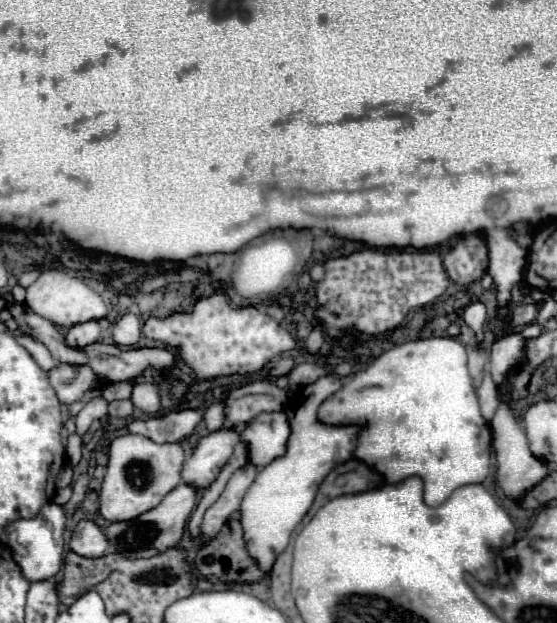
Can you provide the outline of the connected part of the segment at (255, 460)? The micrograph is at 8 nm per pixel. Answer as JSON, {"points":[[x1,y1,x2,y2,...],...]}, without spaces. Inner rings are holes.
{"points":[[285,412,259,414,241,430,241,438,249,446,249,462,257,468,265,468,273,458,281,458,281,454,285,454,289,418]]}

